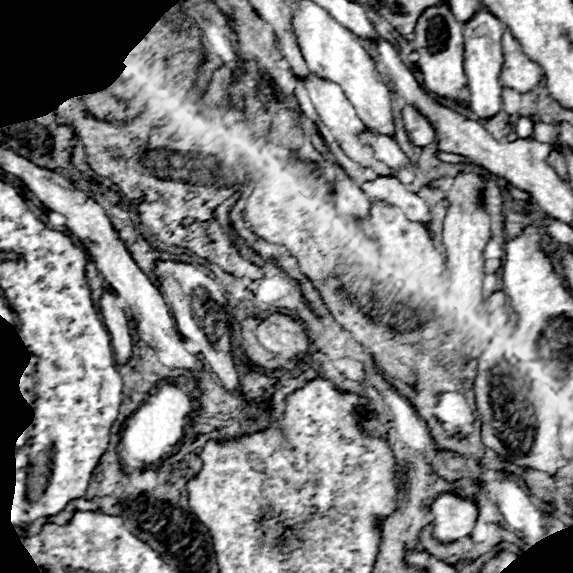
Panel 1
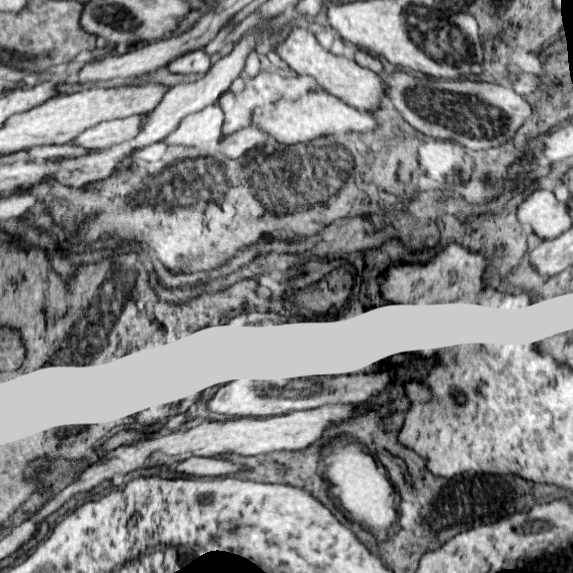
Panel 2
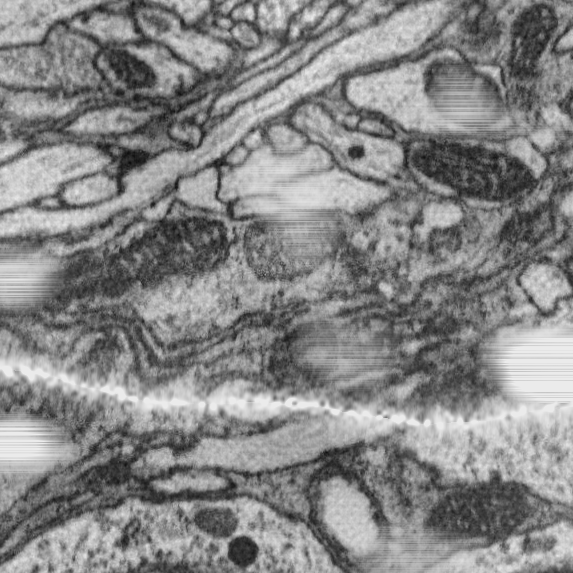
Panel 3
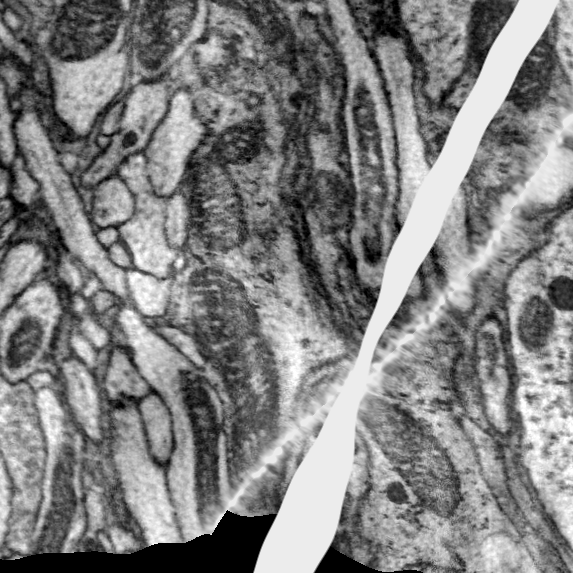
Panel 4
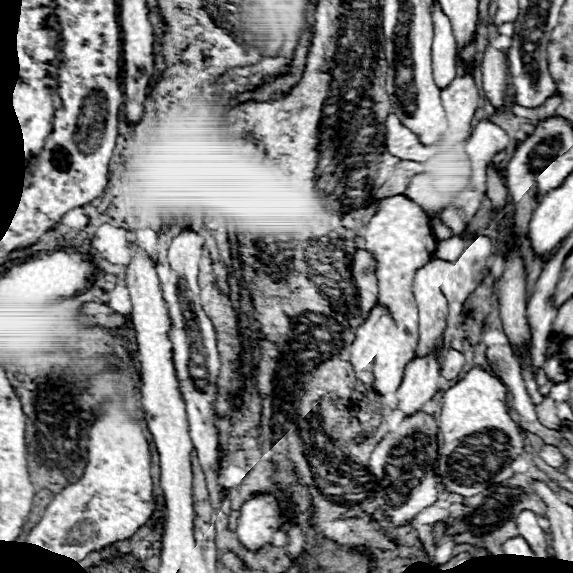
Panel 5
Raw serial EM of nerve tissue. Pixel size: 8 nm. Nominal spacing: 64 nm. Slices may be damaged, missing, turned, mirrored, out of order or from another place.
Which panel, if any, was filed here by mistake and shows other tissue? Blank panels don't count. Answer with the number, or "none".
none

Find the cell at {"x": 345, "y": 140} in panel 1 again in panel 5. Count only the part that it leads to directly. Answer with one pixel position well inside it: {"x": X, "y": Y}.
{"x": 443, "y": 55}

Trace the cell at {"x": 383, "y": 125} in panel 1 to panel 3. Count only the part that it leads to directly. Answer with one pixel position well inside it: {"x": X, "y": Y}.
{"x": 40, "y": 173}

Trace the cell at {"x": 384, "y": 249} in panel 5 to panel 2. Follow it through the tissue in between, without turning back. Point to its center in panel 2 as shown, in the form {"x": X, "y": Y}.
{"x": 266, "y": 89}

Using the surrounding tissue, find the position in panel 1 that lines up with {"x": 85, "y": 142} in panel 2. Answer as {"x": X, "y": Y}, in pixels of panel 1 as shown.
{"x": 303, "y": 72}

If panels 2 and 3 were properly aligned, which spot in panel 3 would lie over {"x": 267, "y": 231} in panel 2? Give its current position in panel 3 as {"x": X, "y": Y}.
{"x": 254, "y": 291}

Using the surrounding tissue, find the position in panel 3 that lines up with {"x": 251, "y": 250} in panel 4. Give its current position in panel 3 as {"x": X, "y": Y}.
{"x": 251, "y": 285}

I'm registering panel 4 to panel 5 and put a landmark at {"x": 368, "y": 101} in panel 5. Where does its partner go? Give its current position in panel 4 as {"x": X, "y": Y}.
{"x": 236, "y": 389}

